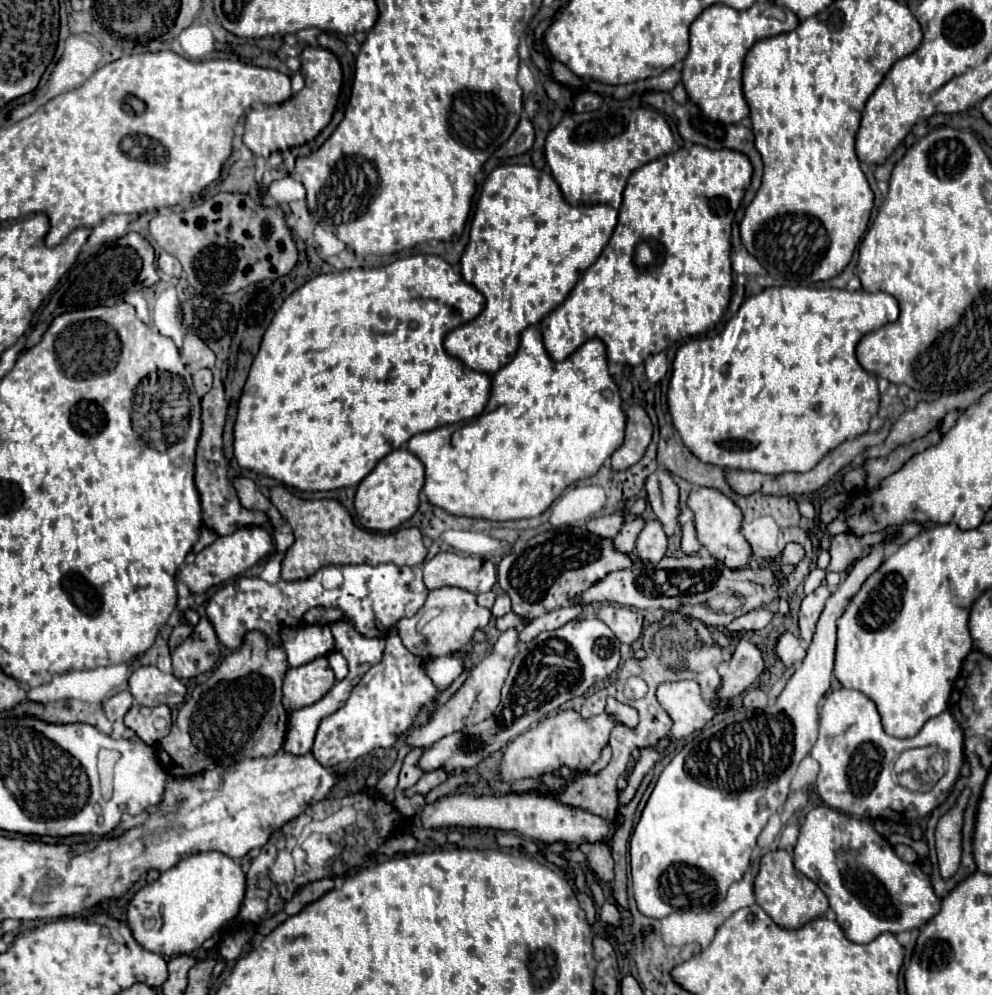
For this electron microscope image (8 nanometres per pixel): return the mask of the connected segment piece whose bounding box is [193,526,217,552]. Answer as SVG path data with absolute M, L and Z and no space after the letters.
M203 526L200 532L199 540L197 540L197 544L193 546L193 550L195 550L195 552L201 552L205 546L209 546L209 544L217 538L217 534L215 534L211 528L207 528L207 526Z

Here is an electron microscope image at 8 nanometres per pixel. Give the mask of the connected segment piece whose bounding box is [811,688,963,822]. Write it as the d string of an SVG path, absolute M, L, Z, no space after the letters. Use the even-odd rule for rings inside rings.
M833 690L825 696L825 702L819 710L819 736L811 748L811 756L819 762L817 790L821 800L855 818L887 818L895 822L913 822L929 816L937 806L941 806L949 792L953 790L961 766L963 766L963 730L951 718L949 712L943 712L921 728L913 738L895 738L883 730L881 716L871 698L859 690ZM935 744L945 758L945 776L925 794L911 794L911 790L893 782L891 766L905 748L919 748Z

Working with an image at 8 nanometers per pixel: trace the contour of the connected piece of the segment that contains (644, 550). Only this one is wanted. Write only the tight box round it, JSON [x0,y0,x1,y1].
[635,520,667,562]

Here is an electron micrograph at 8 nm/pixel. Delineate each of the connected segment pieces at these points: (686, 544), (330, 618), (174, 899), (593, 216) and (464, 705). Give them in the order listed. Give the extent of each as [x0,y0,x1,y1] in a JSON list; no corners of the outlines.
[[681,518,701,554],[303,610,343,624],[155,852,245,957],[445,164,617,374],[407,632,519,748]]

